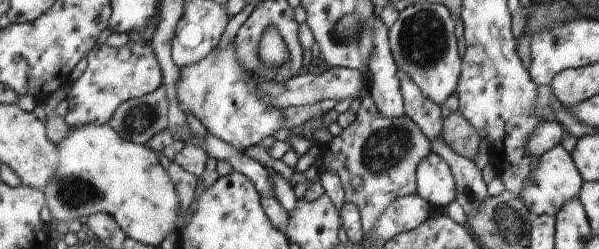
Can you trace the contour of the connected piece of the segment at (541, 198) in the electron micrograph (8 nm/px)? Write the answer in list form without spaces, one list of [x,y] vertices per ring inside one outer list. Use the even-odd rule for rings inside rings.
[[[555,145],[538,158],[541,162],[533,175],[527,179],[519,198],[531,214],[556,216],[571,199],[581,194],[583,181],[573,157],[560,145]]]

